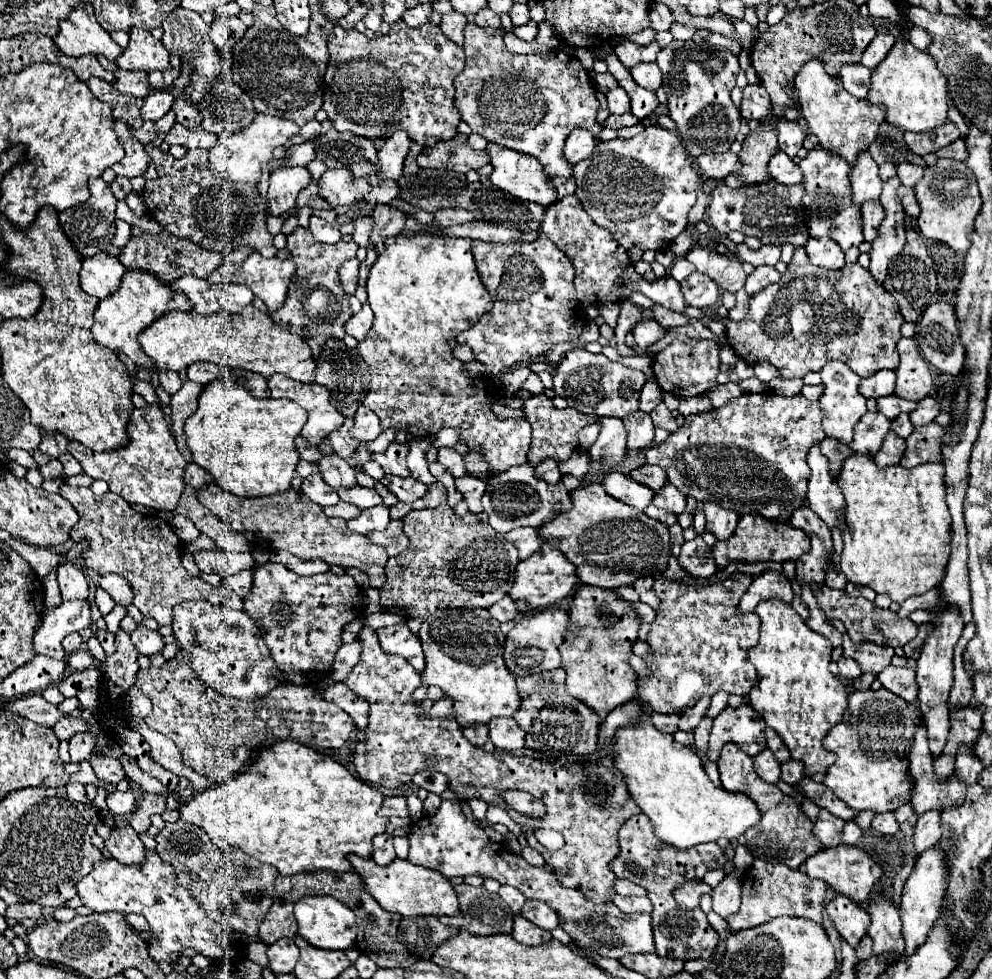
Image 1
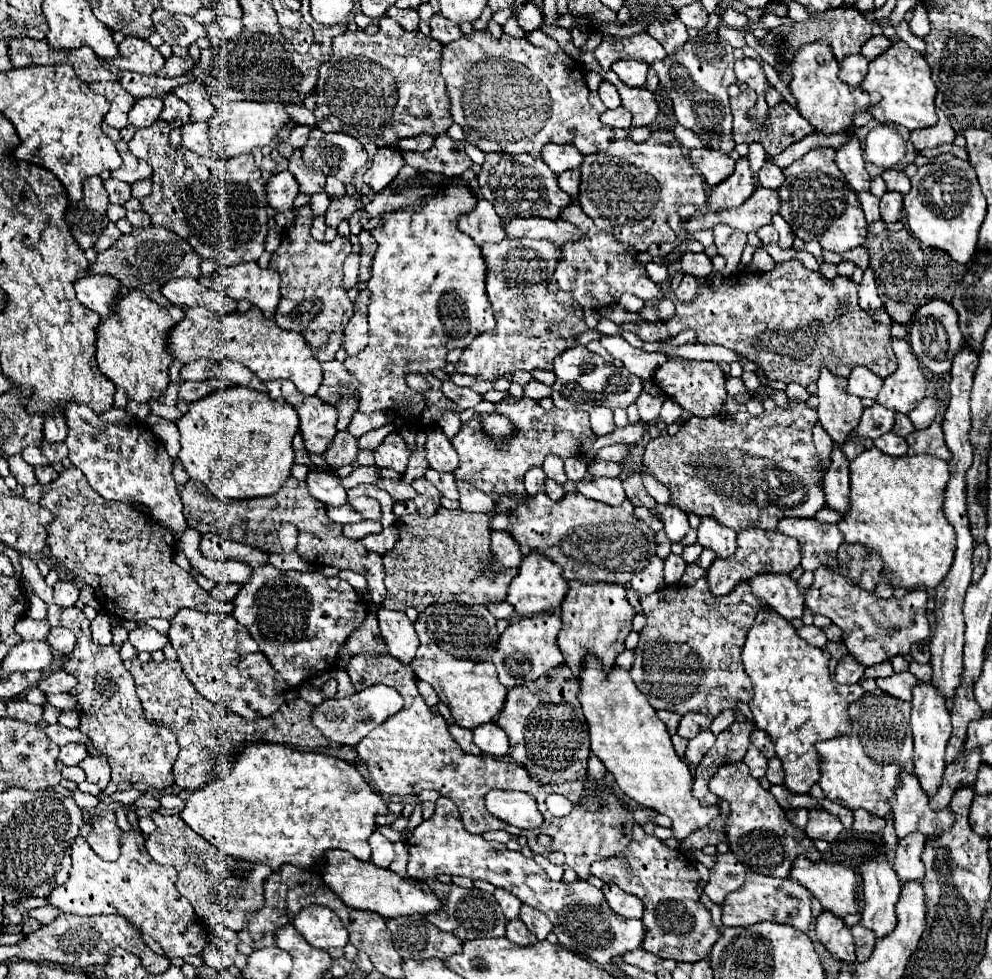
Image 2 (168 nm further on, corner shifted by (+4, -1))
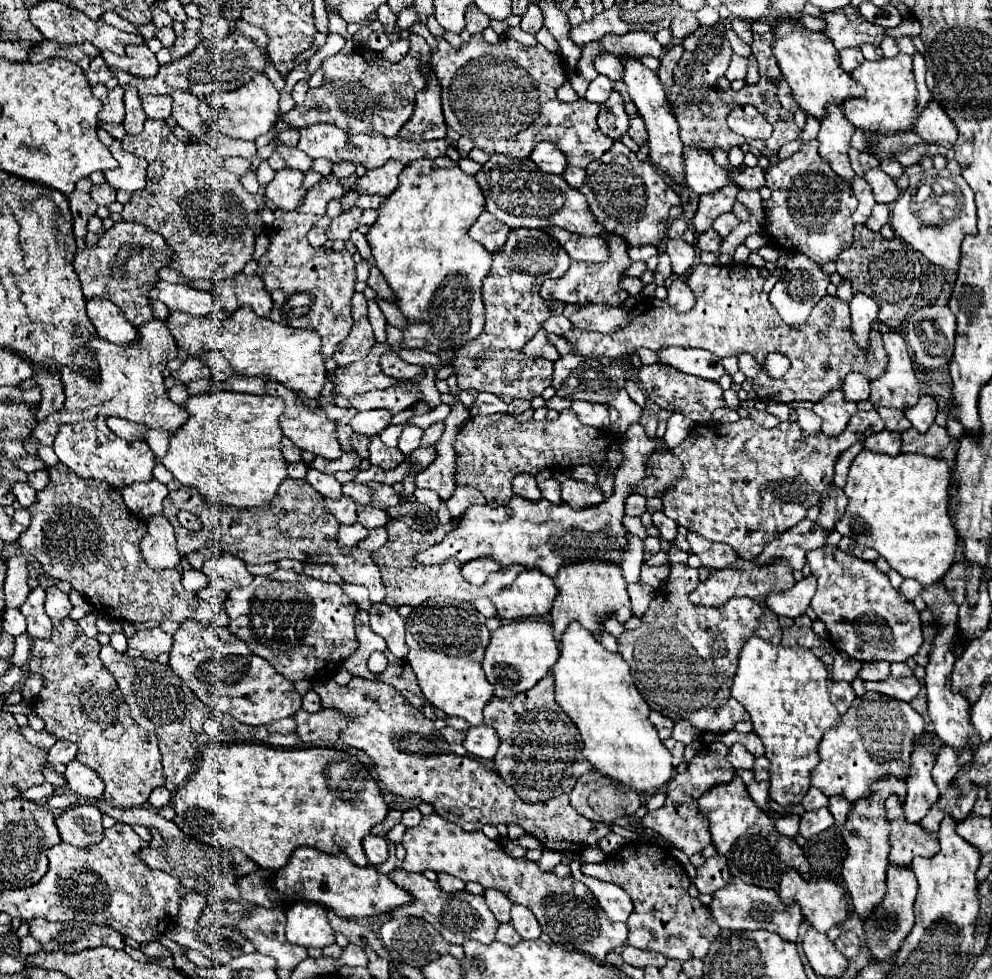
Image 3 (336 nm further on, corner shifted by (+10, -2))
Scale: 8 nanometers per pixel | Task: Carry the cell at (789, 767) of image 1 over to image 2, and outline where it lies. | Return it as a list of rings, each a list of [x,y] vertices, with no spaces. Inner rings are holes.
[[[772,758],[768,762],[768,770],[766,770],[766,778],[770,780],[770,784],[784,784],[784,774],[782,774],[782,764],[778,758]]]

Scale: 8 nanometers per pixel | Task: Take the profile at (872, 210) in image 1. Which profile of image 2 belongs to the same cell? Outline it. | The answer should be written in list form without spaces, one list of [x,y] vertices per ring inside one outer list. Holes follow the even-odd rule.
[[[866,192],[866,194],[858,196],[858,198],[860,198],[862,210],[864,210],[864,214],[866,214],[866,220],[868,220],[868,222],[876,222],[876,220],[880,220],[880,212],[878,212],[880,198],[876,198],[876,196],[870,194],[870,192]]]

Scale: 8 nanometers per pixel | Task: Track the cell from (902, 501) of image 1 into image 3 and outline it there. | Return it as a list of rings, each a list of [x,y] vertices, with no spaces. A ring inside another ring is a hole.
[[[862,449],[850,465],[848,483],[844,487],[848,505],[836,531],[876,549],[904,579],[932,585],[952,567],[958,543],[952,521],[948,519],[948,485],[950,467],[944,459],[918,453],[890,457]],[[854,525],[862,527],[862,533],[856,533]]]

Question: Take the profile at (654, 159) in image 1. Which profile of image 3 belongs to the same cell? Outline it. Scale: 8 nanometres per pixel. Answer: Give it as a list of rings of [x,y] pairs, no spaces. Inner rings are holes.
[[[616,141],[604,157],[586,167],[586,173],[588,175],[580,191],[588,197],[594,217],[606,227],[606,231],[620,235],[632,247],[642,247],[648,243],[660,245],[664,241],[670,223],[668,211],[674,205],[680,205],[680,197],[666,185],[664,177],[656,171],[656,167],[652,167],[650,161],[640,163],[636,153]]]

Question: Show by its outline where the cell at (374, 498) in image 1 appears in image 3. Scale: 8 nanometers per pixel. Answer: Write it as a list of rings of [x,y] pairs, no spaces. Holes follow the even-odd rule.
[[[372,505],[366,507],[358,507],[358,523],[362,523],[366,529],[376,529],[376,527],[384,527],[388,523],[388,515]]]

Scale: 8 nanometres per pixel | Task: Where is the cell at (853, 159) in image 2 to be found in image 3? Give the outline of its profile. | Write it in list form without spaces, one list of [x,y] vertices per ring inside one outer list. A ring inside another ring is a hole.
[[[828,103],[826,109],[828,109],[828,113],[820,121],[820,131],[816,137],[820,143],[818,153],[832,165],[832,171],[836,175],[840,175],[844,181],[850,183],[856,175],[850,167],[848,147],[850,147],[852,133],[856,129],[852,129],[852,123],[848,123],[848,119],[844,119],[838,105]]]

